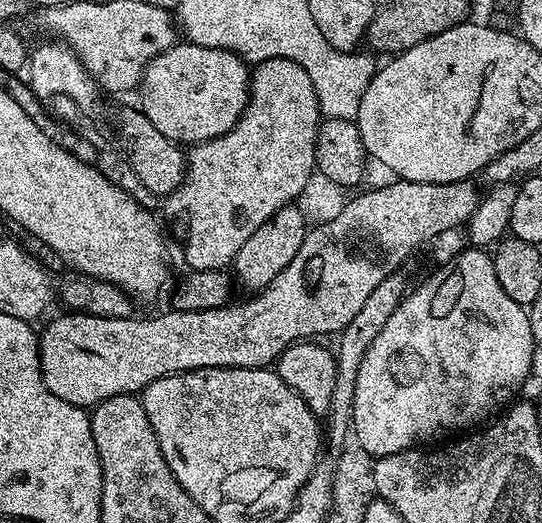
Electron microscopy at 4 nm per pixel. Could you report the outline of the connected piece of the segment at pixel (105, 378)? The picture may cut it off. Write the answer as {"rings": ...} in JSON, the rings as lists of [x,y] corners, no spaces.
{"rings":[[[389,180],[386,186],[381,186],[378,190],[369,190],[366,194],[361,194],[358,198],[353,198],[337,215],[326,217],[325,222],[314,225],[312,228],[306,229],[303,245],[300,246],[299,252],[295,252],[295,256],[291,259],[291,264],[287,264],[287,268],[283,268],[283,272],[279,272],[279,276],[275,276],[275,280],[271,280],[271,284],[267,284],[265,290],[260,291],[250,302],[237,302],[227,306],[220,306],[214,310],[200,310],[199,312],[191,312],[190,310],[166,309],[166,314],[157,314],[154,318],[137,318],[130,316],[128,318],[105,319],[103,316],[95,316],[84,312],[76,312],[77,314],[65,314],[62,318],[57,318],[44,331],[39,334],[39,349],[41,351],[41,379],[43,384],[55,396],[59,396],[59,400],[67,400],[67,404],[75,404],[82,408],[92,408],[97,406],[103,400],[107,400],[111,396],[119,396],[120,394],[136,394],[140,395],[146,386],[151,385],[155,380],[159,380],[165,374],[179,374],[182,370],[202,370],[203,368],[215,368],[222,366],[223,368],[247,368],[248,370],[264,370],[272,367],[276,363],[277,357],[293,342],[298,340],[313,340],[317,334],[333,334],[340,335],[343,328],[347,328],[347,324],[351,324],[352,318],[357,315],[359,308],[363,308],[367,296],[371,296],[371,292],[375,292],[375,287],[379,284],[379,280],[383,280],[391,273],[390,268],[397,268],[400,262],[405,261],[411,254],[415,253],[424,242],[429,242],[432,238],[437,238],[440,234],[445,234],[448,230],[453,230],[456,226],[464,227],[468,223],[469,217],[475,212],[475,208],[480,204],[483,194],[477,191],[476,181],[466,180],[463,182],[403,182],[400,180]]]}

